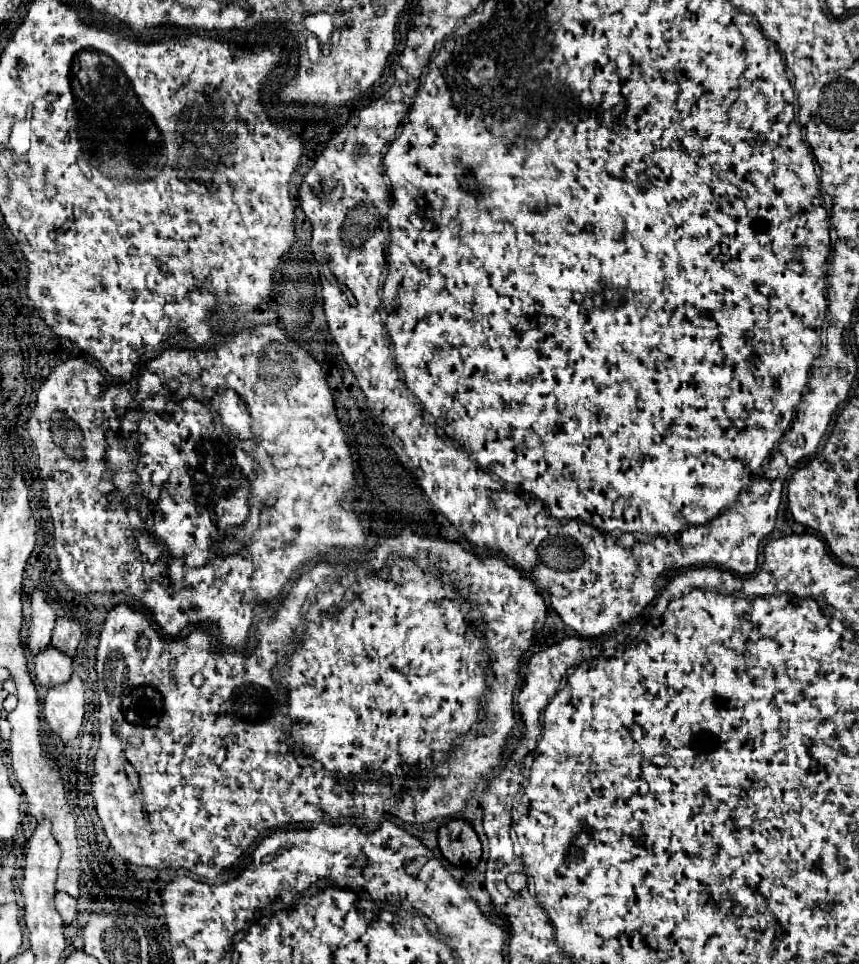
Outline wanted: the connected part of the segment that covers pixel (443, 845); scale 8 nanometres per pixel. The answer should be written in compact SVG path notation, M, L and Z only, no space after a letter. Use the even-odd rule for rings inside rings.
M451 820L439 828L439 850L453 866L477 866L481 860L481 842L465 820Z

